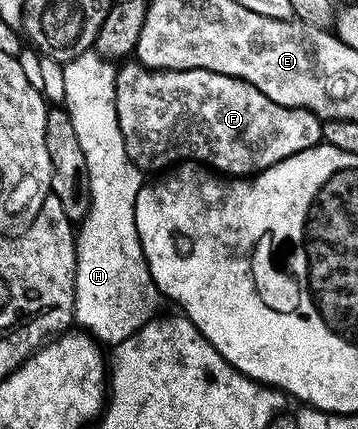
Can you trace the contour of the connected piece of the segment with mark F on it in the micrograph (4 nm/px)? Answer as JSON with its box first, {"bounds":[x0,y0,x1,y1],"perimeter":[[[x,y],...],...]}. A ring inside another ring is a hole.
{"bounds":[114,62,323,178],"perimeter":[[[137,62],[123,63],[114,77],[118,125],[137,168],[166,170],[179,162],[197,162],[231,178],[249,178],[268,166],[323,143],[323,121],[307,108],[285,108],[260,94],[256,86],[212,70],[156,72]]]}

